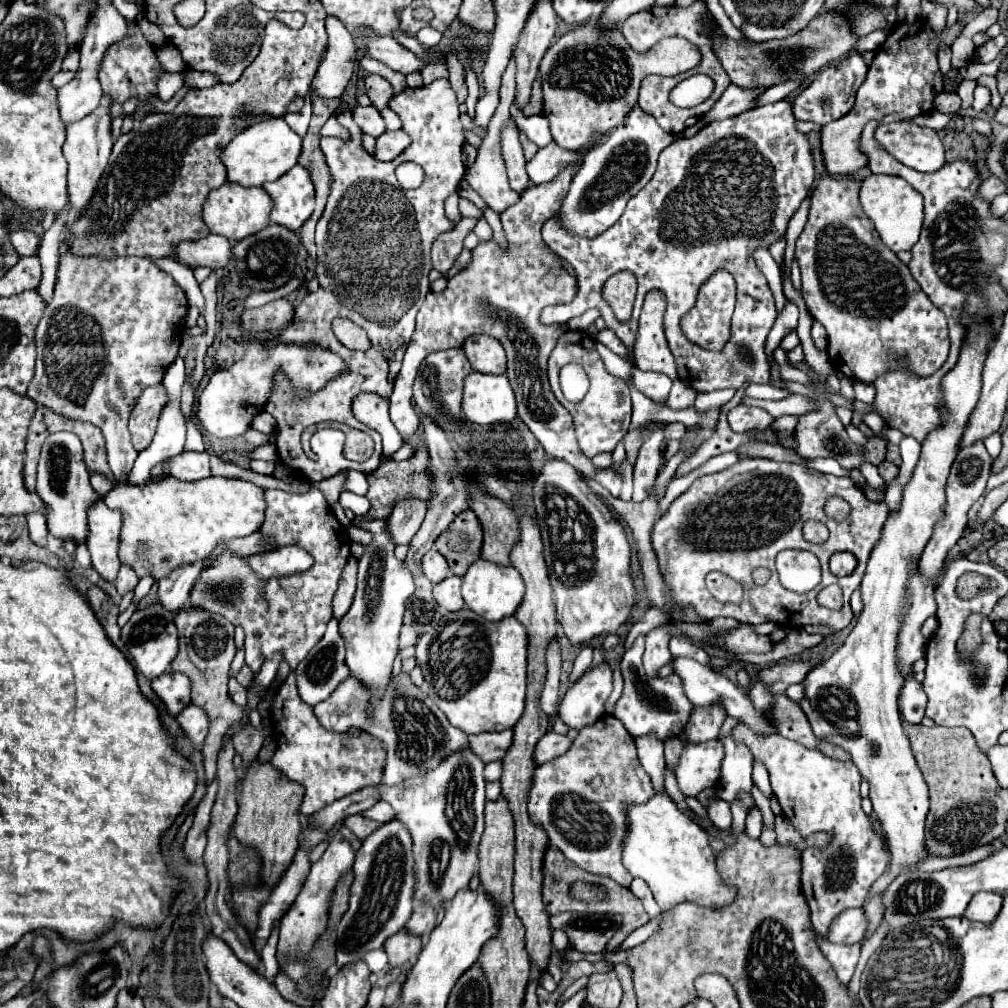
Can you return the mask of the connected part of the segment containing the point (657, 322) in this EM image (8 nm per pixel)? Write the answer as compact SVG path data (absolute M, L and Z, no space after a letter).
M647 294L635 340L635 364L639 370L661 372L667 374L671 380L677 380L677 368L673 364L673 354L665 338L663 316L665 298L657 298L657 294Z

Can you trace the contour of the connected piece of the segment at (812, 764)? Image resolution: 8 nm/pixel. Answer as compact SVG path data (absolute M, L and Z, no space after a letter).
M741 722L733 728L733 738L751 750L753 762L763 762L763 766L767 766L773 794L777 794L783 814L803 838L819 830L835 834L835 840L827 850L805 848L801 854L803 896L811 908L813 928L825 936L831 920L841 910L859 908L863 904L871 884L885 872L889 862L883 840L873 832L861 808L861 776L849 760L833 760L817 750L807 750L797 742L785 740L779 734L757 738L753 730L749 730L749 726L741 726Z

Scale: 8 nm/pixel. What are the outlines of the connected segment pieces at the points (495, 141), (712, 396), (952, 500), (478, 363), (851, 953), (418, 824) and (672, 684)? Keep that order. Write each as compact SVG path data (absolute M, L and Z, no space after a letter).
M515 56L509 60L509 66L505 68L505 74L503 74L503 78L501 78L501 90L499 90L499 96L501 96L501 102L499 102L499 106L497 106L497 112L493 114L493 118L491 118L491 122L489 122L489 126L487 126L487 136L483 138L483 144L481 144L481 148L479 148L479 152L477 152L477 160L473 162L473 166L471 168L467 168L467 172L465 172L465 180L471 184L471 188L483 198L483 202L487 204L487 206L491 206L495 212L503 212L503 210L507 210L509 206L513 206L515 202L517 202L517 198L519 198L519 194L517 192L513 192L511 190L511 186L509 186L509 182L507 182L507 174L505 174L505 162L501 162L501 130L505 128L505 122L509 122L511 120L510 114L510 106L513 104L513 100L515 100L515 72L517 72L517 68L515 68Z
M719 390L719 392L707 392L707 394L697 394L695 408L697 410L713 410L717 406L723 406L725 402L731 400L735 390Z
M977 442L977 446L967 446L965 450L959 450L953 466L951 466L951 474L949 474L949 480L947 480L947 512L945 512L945 520L941 520L941 524L935 528L935 534L933 538L927 542L923 554L921 554L921 560L919 560L919 570L921 570L921 576L931 580L933 586L937 586L937 580L939 580L939 574L943 570L943 562L945 562L945 556L947 552L957 544L957 540L963 536L963 528L967 524L967 510L977 502L977 498L985 492L985 484L987 484L987 478L989 478L989 468L991 468L991 456L989 452L985 450L985 444L983 442Z
M471 336L461 346L471 368L485 374L503 374L505 372L505 350L491 336Z
M813 930L813 938L819 946L819 950L827 956L827 960L831 962L835 974L837 974L837 980L841 984L847 984L853 976L853 970L857 966L857 960L859 960L859 950L861 946L859 944L853 944L853 946L845 946L845 944L831 944L827 942L825 938L821 938L819 934L815 934Z
M463 750L447 760L443 760L435 770L425 776L415 776L405 780L401 786L367 786L359 792L339 798L337 802L325 806L323 810L309 816L305 830L329 830L339 820L349 814L361 814L369 810L377 800L387 800L397 820L409 830L413 838L413 900L429 902L431 906L449 904L455 894L467 888L469 880L477 874L479 862L479 840L483 834L483 806L485 806L485 778L483 778L483 762L471 752Z
M639 636L631 650L627 650L621 658L621 676L623 676L623 694L615 702L615 706L627 706L627 730L631 736L659 732L659 740L665 742L671 736L681 734L687 724L687 718L693 710L689 698L681 690L677 674L669 678L647 678L643 672L641 656L643 656L645 636Z

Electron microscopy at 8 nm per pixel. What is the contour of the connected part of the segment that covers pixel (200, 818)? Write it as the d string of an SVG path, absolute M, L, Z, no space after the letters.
M217 778L209 784L203 800L199 802L197 806L197 812L195 812L195 822L187 834L187 840L185 840L185 846L183 846L183 856L189 864L197 862L203 852L205 852L205 844L207 844L207 826L209 826L209 814L211 814L211 808L213 808L213 802L215 802L215 796L217 796Z

